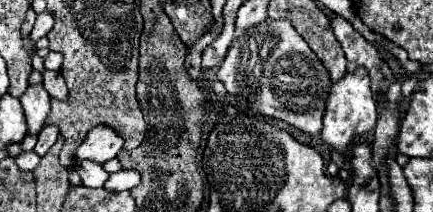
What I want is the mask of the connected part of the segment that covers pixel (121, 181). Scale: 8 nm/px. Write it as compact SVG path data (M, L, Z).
M122 169L118 173L112 173L104 187L108 191L126 191L126 189L130 191L138 183L140 183L140 171L136 171L136 169Z

